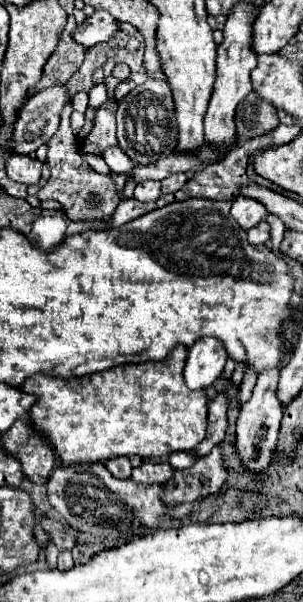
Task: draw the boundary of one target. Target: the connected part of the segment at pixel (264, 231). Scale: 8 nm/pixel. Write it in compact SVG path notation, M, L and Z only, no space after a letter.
M262 220L258 226L254 226L248 232L248 242L250 244L266 244L270 240L270 226L266 220Z

